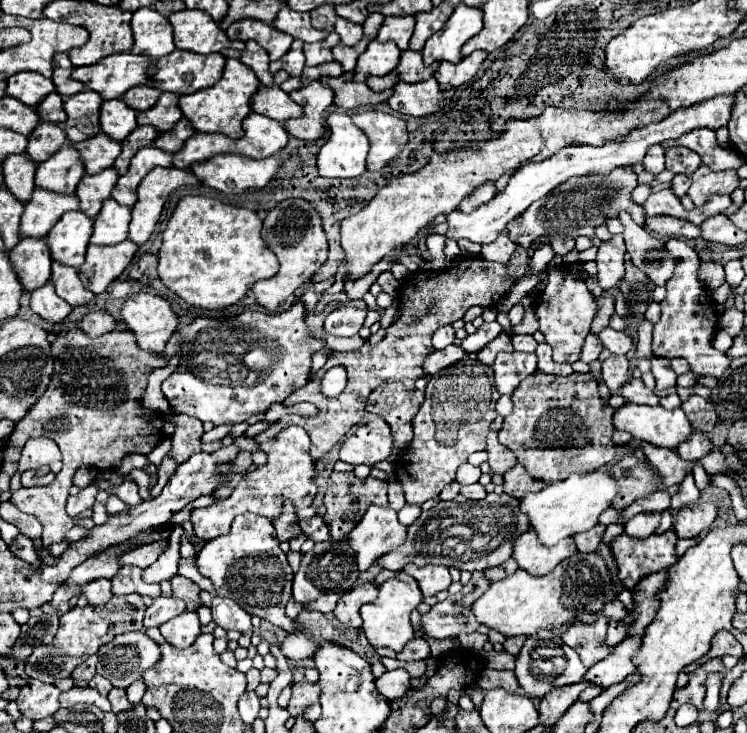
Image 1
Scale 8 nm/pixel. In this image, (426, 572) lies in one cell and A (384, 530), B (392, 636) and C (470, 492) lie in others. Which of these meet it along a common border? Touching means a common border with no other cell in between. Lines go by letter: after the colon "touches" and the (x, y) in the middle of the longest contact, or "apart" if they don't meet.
A: apart
B: touches (416, 581)
C: apart

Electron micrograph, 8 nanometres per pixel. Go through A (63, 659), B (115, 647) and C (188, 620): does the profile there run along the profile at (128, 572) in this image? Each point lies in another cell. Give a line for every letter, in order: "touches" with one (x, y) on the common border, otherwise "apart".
A: touches (128, 594)
B: apart
C: apart

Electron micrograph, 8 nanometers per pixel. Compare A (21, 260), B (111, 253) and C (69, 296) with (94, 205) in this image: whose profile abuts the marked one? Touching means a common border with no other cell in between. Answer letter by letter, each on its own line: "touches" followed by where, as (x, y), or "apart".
A: apart
B: apart
C: apart

